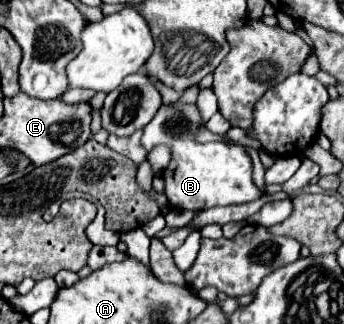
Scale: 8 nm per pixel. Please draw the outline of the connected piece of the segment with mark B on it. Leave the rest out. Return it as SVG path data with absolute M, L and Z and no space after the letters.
M176 100L172 104L162 104L156 116L146 124L142 134L142 146L152 150L152 146L168 144L172 150L170 166L162 172L164 194L174 208L212 208L212 206L230 206L258 200L262 196L260 188L252 180L252 162L246 150L240 146L226 146L216 142L200 144L196 140L198 120L186 124L186 112L198 110L196 104L184 104Z

